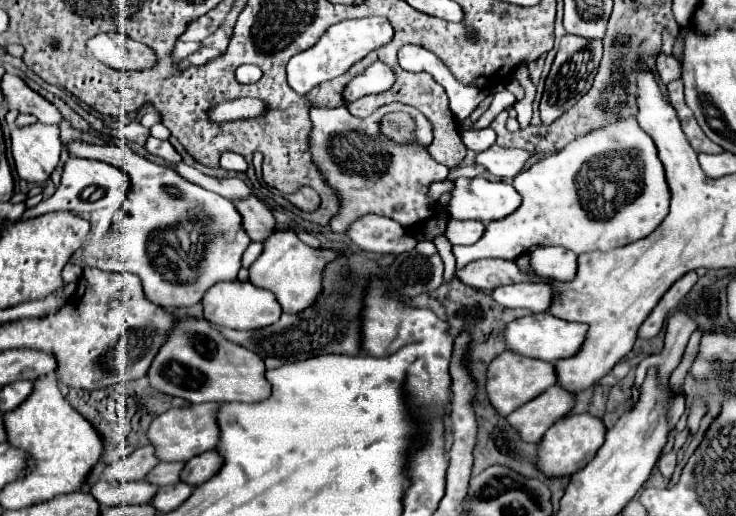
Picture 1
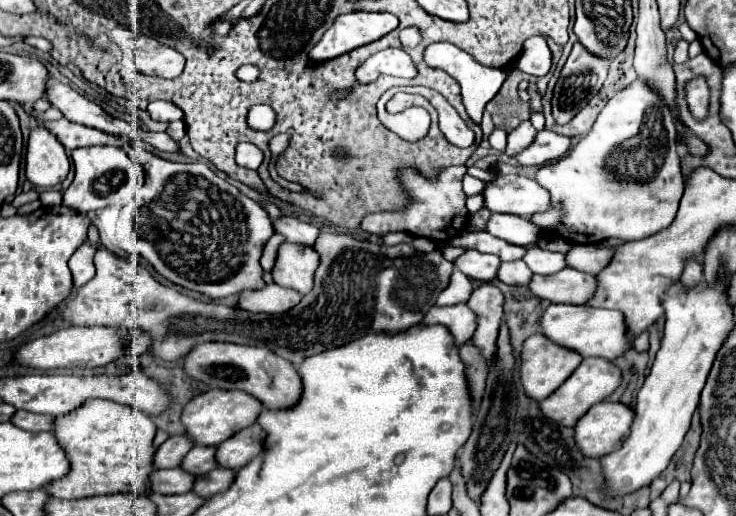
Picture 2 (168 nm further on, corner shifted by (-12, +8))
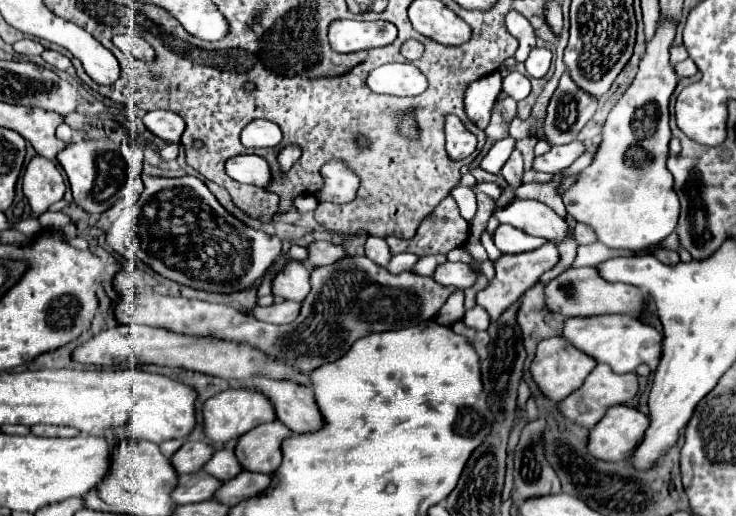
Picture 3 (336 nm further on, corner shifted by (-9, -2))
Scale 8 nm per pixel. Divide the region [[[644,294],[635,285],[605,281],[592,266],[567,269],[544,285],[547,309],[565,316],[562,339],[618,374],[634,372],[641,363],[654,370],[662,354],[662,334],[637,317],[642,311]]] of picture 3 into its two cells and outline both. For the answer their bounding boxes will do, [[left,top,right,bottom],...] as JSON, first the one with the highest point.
[[544,266,645,317],[560,314,662,374]]

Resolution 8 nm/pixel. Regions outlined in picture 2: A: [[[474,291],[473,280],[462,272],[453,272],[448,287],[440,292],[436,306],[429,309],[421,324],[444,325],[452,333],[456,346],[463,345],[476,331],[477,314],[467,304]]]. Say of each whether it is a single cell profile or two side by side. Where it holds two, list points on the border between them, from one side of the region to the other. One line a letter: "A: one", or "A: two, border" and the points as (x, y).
A: two, border (466, 303), (458, 302), (449, 306), (436, 306)

